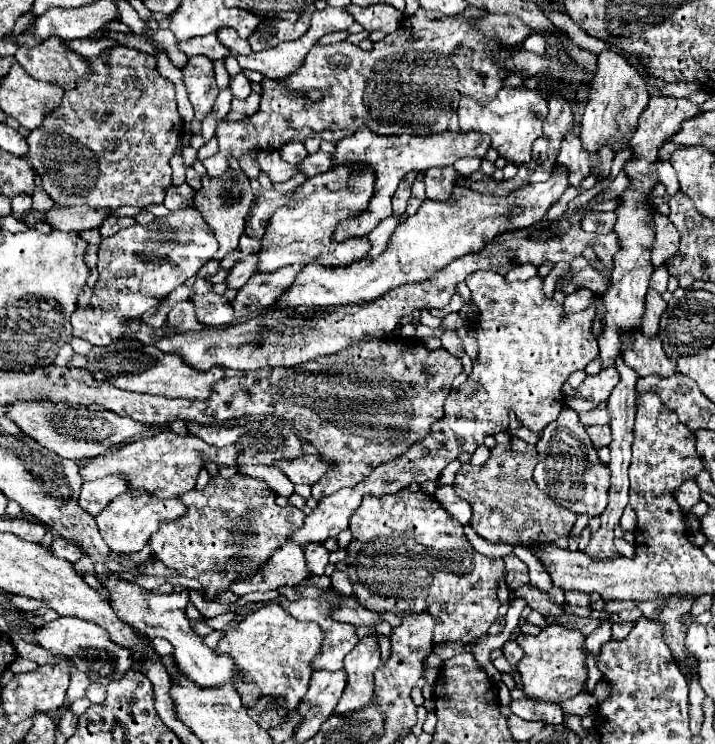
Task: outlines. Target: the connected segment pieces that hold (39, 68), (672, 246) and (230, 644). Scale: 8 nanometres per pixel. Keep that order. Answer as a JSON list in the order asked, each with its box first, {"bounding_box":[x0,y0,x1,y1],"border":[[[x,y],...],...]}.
[{"bounding_box":[16,36,88,88],"border":[[[56,36],[36,44],[36,46],[20,46],[16,50],[16,60],[20,66],[42,82],[56,82],[62,88],[68,88],[68,84],[74,84],[80,76],[80,70],[88,72],[88,66],[84,64],[82,56],[68,50],[60,38]]]},{"bounding_box":[652,210,680,268],"border":[[[658,210],[652,212],[652,224],[654,224],[654,242],[652,242],[652,264],[658,268],[668,258],[672,258],[678,250],[680,236],[676,232],[676,226],[668,220],[668,216],[660,214]]]},{"bounding_box":[216,602,324,710],"border":[[[268,602],[256,612],[250,612],[240,622],[226,628],[224,638],[218,642],[216,652],[234,656],[242,672],[242,680],[234,688],[242,694],[246,708],[256,706],[256,696],[278,696],[286,710],[298,708],[304,692],[308,690],[308,678],[312,674],[312,660],[322,652],[324,632],[316,622],[296,620],[280,604]]]}]

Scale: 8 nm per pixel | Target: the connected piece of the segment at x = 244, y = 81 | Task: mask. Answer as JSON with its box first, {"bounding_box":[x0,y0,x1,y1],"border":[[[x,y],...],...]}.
{"bounding_box":[230,72,252,98],"border":[[[242,72],[236,74],[236,76],[232,76],[230,86],[232,86],[234,96],[238,96],[238,98],[246,98],[246,96],[252,92],[252,82],[250,82],[250,78],[248,78],[246,74],[242,74]]]}

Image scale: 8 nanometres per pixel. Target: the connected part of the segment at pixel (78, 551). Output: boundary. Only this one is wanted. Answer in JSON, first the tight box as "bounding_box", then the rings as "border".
{"bounding_box":[52,538,84,562],"border":[[[56,538],[54,542],[52,542],[52,554],[59,558],[66,558],[68,562],[76,562],[78,558],[82,558],[84,554],[82,554],[84,550],[82,550],[82,546],[76,546],[74,542],[70,542],[68,538]]]}

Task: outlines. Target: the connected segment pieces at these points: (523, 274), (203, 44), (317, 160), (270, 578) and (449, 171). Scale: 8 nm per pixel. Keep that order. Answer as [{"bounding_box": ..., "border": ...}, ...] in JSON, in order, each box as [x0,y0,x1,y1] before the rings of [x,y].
[{"bounding_box":[505,264,538,282],"border":[[[530,264],[515,265],[506,274],[505,278],[508,282],[526,281],[538,273],[538,269]]]},{"bounding_box":[176,34,228,60],"border":[[[208,34],[208,36],[196,36],[184,42],[176,42],[176,46],[188,56],[208,56],[210,60],[224,60],[228,56],[228,50],[218,42],[216,34]]]},{"bounding_box":[300,150,334,176],"border":[[[318,150],[318,152],[314,152],[314,154],[308,154],[308,156],[304,158],[304,162],[300,164],[300,168],[302,168],[302,172],[304,172],[306,176],[316,176],[316,174],[320,174],[320,172],[330,170],[332,166],[334,166],[332,154],[322,152],[322,150]]]},{"bounding_box":[232,542,308,596],"border":[[[288,542],[280,546],[268,564],[260,568],[260,572],[240,584],[232,584],[232,592],[244,596],[248,592],[270,592],[282,586],[298,586],[304,578],[308,578],[308,566],[304,558],[304,548],[296,542]]]},{"bounding_box":[424,168,460,200],"border":[[[430,168],[424,174],[424,184],[426,184],[426,198],[430,200],[444,200],[444,196],[448,196],[448,192],[452,192],[454,180],[460,178],[460,174],[452,168]]]}]

